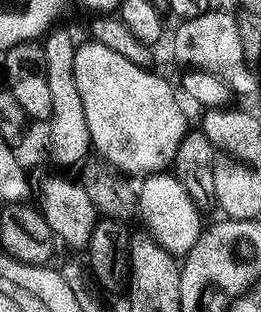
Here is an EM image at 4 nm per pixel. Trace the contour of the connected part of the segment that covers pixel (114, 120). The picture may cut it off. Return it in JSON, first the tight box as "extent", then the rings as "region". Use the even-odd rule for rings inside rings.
{"extent":[75,41,189,176],"region":[[[88,41],[88,46],[80,45],[75,51],[75,79],[77,92],[81,92],[81,104],[85,108],[85,120],[89,124],[91,145],[98,157],[110,162],[116,170],[127,176],[146,176],[166,171],[175,161],[175,153],[183,135],[189,129],[187,118],[175,99],[175,90],[154,69],[138,66],[117,52],[109,52],[100,42]]]}

